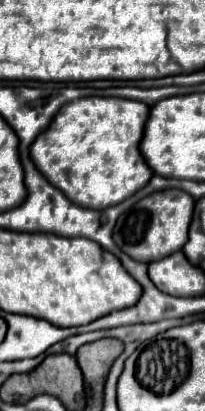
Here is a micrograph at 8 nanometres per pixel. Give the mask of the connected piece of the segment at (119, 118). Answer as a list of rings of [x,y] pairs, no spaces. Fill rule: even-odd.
[[[78,98],[68,102],[52,118],[50,126],[36,136],[30,146],[30,158],[44,178],[76,206],[104,210],[120,204],[152,178],[152,170],[138,150],[148,112],[150,108],[138,100]]]

